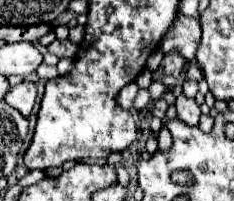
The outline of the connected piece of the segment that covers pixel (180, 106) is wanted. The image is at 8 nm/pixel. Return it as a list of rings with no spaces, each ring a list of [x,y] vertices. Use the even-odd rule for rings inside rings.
[[[179,95],[177,101],[175,101],[175,107],[177,107],[177,117],[179,117],[179,121],[183,119],[185,125],[197,127],[199,117],[201,117],[201,111],[199,111],[199,105],[195,103],[195,99],[189,99],[189,97],[185,97],[185,95]]]

